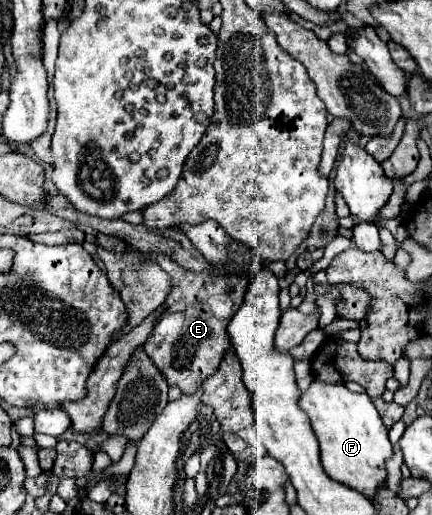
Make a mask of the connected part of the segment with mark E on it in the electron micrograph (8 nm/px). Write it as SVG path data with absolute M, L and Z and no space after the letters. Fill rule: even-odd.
M153 253L147 257L159 263L163 271L171 275L173 291L165 301L167 311L155 323L149 339L145 341L145 353L153 361L153 365L165 375L169 385L177 385L183 395L191 395L199 389L199 383L203 379L217 371L225 351L229 349L227 325L241 307L249 277L233 275L231 281L231 277L221 271L221 267L203 273L193 273L179 267L167 255Z

